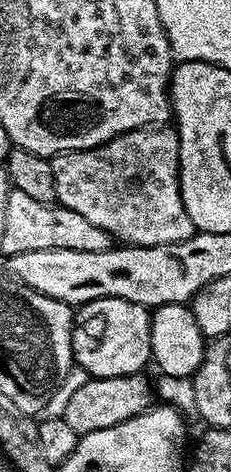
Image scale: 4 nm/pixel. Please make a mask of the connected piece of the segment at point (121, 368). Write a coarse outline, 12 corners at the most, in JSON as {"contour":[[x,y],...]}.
{"contour":[[91,300],[73,320],[73,360],[118,378],[150,365],[151,310]]}

